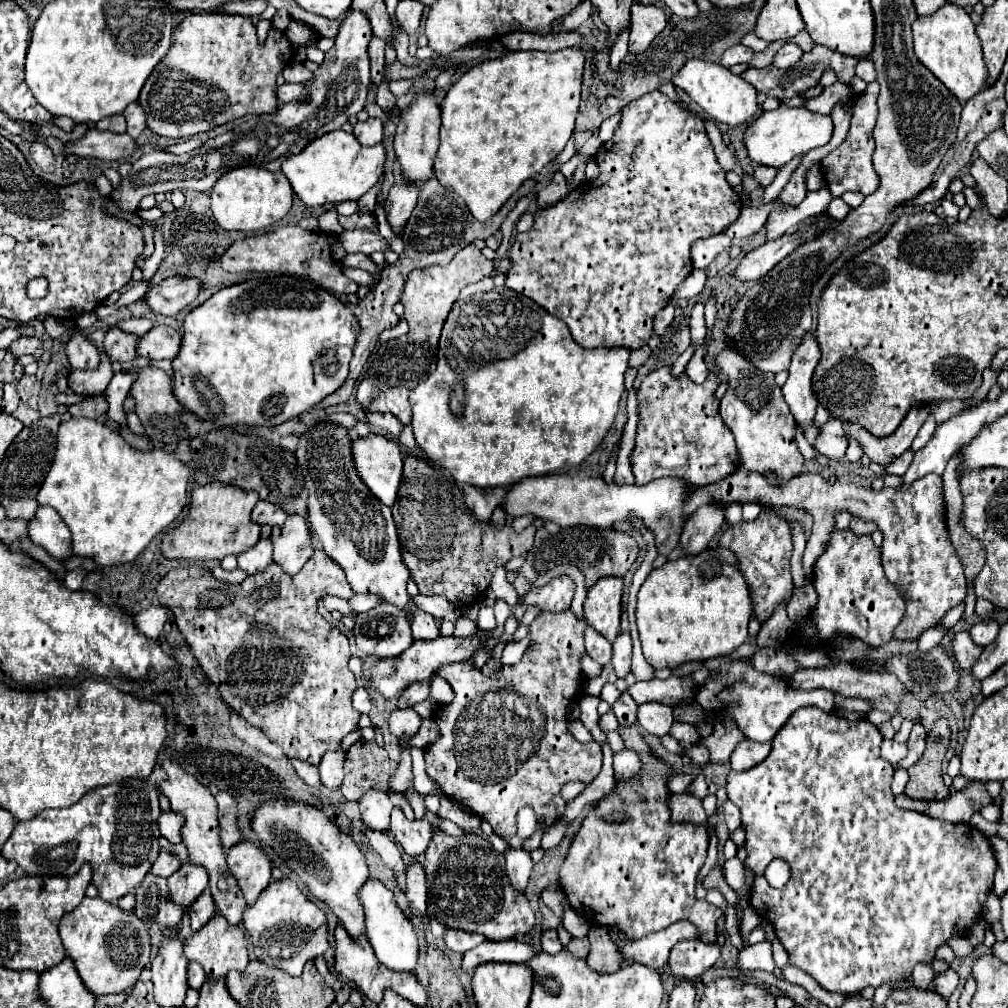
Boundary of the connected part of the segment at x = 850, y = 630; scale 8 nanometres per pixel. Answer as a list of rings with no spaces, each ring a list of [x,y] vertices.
[[[835,530],[827,550],[815,562],[813,586],[819,600],[811,620],[819,646],[827,646],[837,636],[851,636],[873,648],[891,640],[891,630],[903,616],[903,598],[889,584],[881,566],[881,550],[871,542],[871,536]]]

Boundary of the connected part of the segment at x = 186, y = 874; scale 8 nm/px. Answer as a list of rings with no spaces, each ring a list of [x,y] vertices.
[[[187,862],[173,876],[167,878],[167,890],[171,902],[187,912],[195,898],[207,890],[207,872]]]

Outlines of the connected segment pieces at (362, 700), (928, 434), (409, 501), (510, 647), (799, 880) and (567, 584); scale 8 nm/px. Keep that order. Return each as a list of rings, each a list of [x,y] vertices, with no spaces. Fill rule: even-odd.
[[[357,688],[355,694],[353,694],[353,708],[359,712],[359,714],[367,714],[371,710],[371,698],[367,694],[365,688]]]
[[[929,416],[929,420],[921,426],[921,430],[919,430],[919,434],[917,434],[917,438],[913,440],[913,446],[911,446],[911,450],[913,452],[917,452],[917,450],[921,450],[931,438],[933,438],[933,432],[935,432],[935,420],[933,420],[933,416]]]
[[[415,456],[405,458],[399,494],[391,512],[403,562],[417,582],[419,594],[445,596],[457,608],[473,604],[489,588],[495,568],[525,554],[535,538],[535,526],[515,532],[511,526],[495,528],[489,522],[479,522],[475,514],[463,506],[461,490],[453,478]]]
[[[526,637],[517,643],[507,644],[500,658],[501,663],[503,665],[511,665],[519,662],[527,649],[528,642],[529,638]]]
[[[807,706],[791,718],[783,730],[779,730],[777,738],[773,740],[771,754],[763,760],[763,764],[755,766],[755,770],[747,770],[741,774],[729,774],[727,776],[727,798],[739,806],[741,810],[741,822],[747,834],[745,850],[747,860],[745,866],[755,874],[749,904],[755,908],[755,912],[767,920],[779,938],[779,942],[785,946],[789,954],[789,964],[801,968],[807,972],[821,988],[827,992],[837,992],[843,996],[853,996],[861,992],[867,986],[879,988],[881,984],[889,984],[895,990],[909,990],[915,988],[913,984],[913,968],[921,962],[933,964],[935,952],[941,944],[945,944],[951,936],[963,936],[967,930],[973,928],[973,924],[981,918],[987,896],[993,888],[993,876],[995,876],[995,854],[991,850],[991,844],[983,832],[979,832],[975,826],[969,824],[951,824],[935,818],[927,818],[919,812],[901,810],[895,806],[895,796],[891,792],[891,780],[893,780],[893,766],[881,758],[879,746],[883,738],[879,730],[869,724],[867,720],[861,720],[857,724],[849,724],[845,718],[837,718],[835,714],[823,714],[823,710],[815,710],[815,706]],[[773,858],[783,858],[791,866],[791,878],[789,882],[777,890],[771,888],[765,880],[765,868]]]
[[[559,576],[559,578],[553,578],[543,588],[531,590],[527,594],[525,606],[527,608],[535,606],[545,612],[563,612],[563,610],[569,610],[573,594],[575,594],[575,582],[569,576]]]

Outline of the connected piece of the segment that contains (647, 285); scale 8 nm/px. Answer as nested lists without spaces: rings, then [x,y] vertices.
[[[659,90],[649,92],[637,100],[633,100],[631,104],[627,104],[627,108],[623,108],[623,120],[619,124],[619,128],[615,130],[613,138],[607,140],[597,156],[595,162],[601,168],[601,174],[595,180],[587,180],[583,184],[579,184],[573,192],[567,194],[567,198],[563,198],[561,202],[557,202],[555,206],[549,208],[539,208],[535,212],[535,224],[529,232],[525,234],[517,234],[515,244],[509,250],[509,258],[511,258],[511,268],[509,268],[509,276],[505,286],[527,294],[527,298],[531,298],[533,302],[537,302],[539,306],[543,306],[547,312],[551,312],[553,316],[557,316],[559,320],[563,320],[575,342],[581,344],[583,348],[611,348],[611,346],[629,346],[629,348],[639,348],[645,346],[647,340],[651,338],[651,330],[653,330],[653,318],[659,310],[663,310],[673,292],[677,290],[677,286],[691,274],[693,266],[691,266],[691,244],[699,238],[709,238],[715,234],[721,234],[729,224],[733,224],[741,212],[741,198],[739,194],[727,184],[725,180],[725,170],[719,166],[715,152],[713,152],[713,144],[705,132],[703,120],[693,118],[691,114],[687,114],[683,108],[679,108],[673,100],[669,100],[665,94],[661,94]]]

